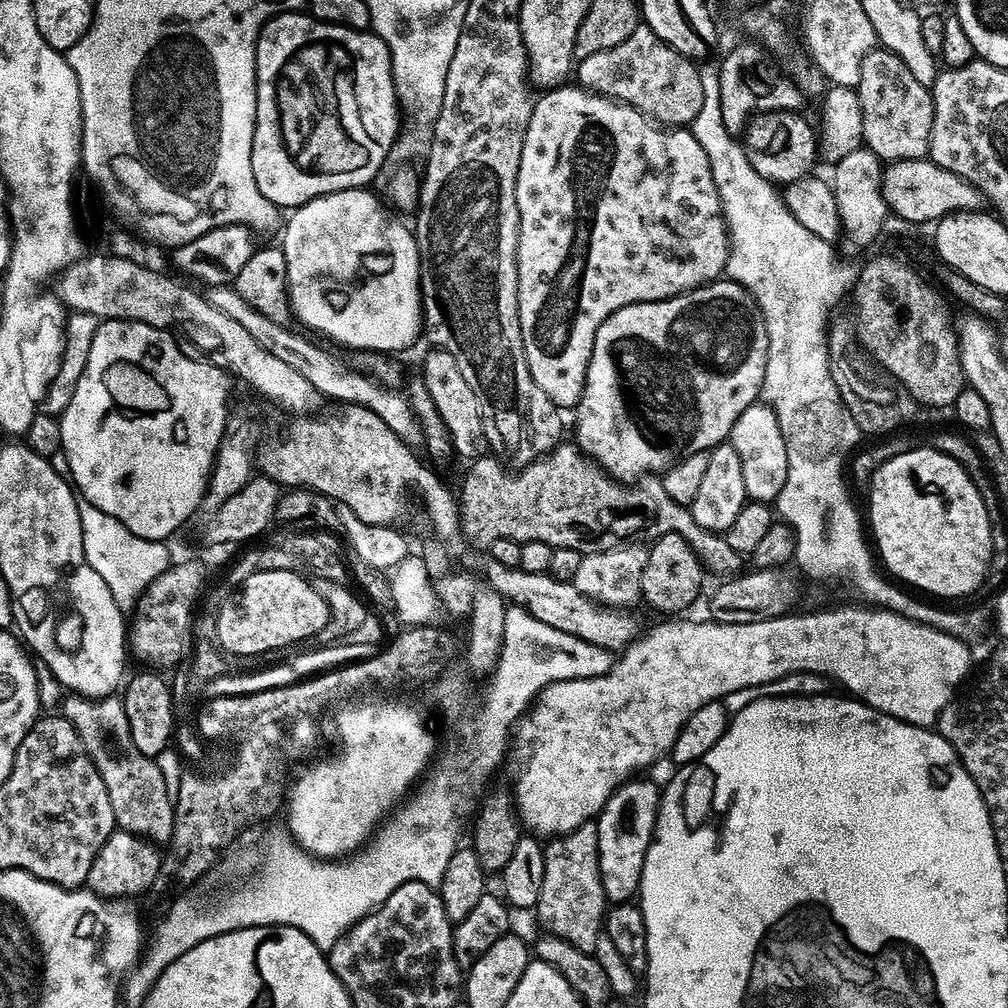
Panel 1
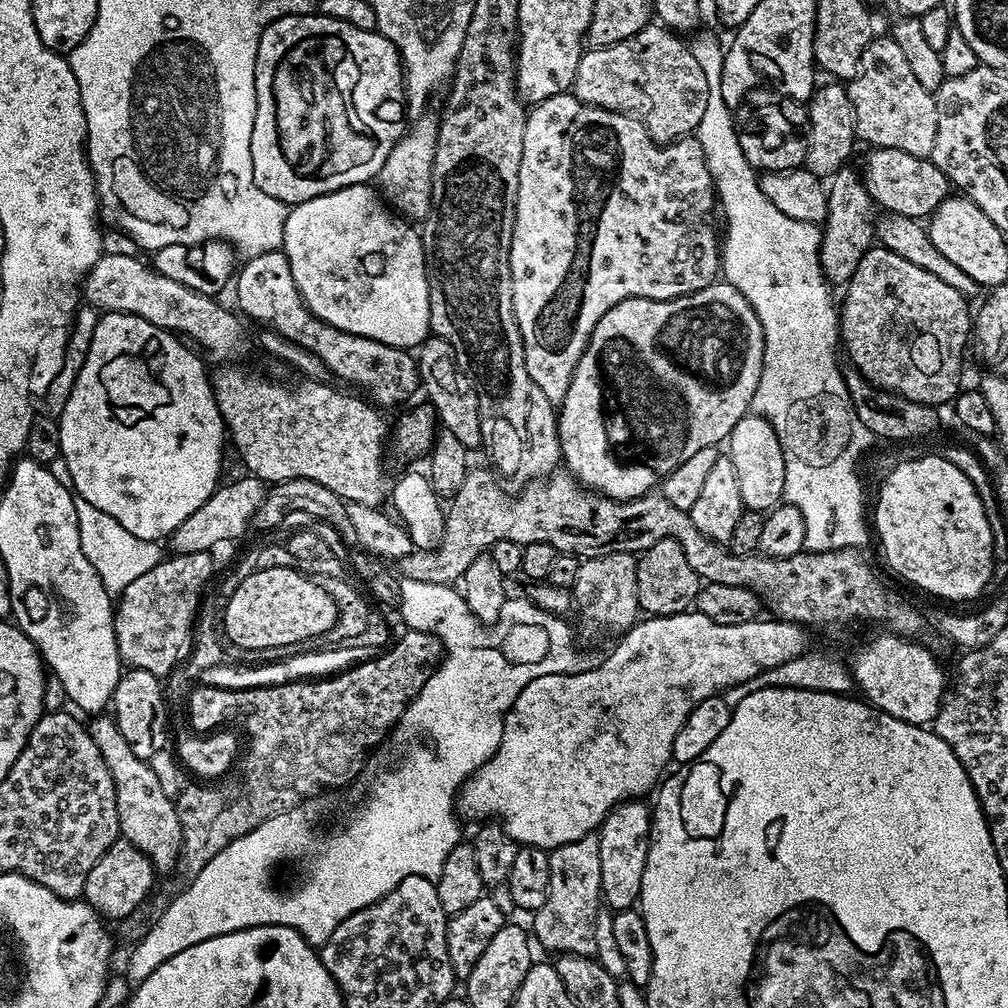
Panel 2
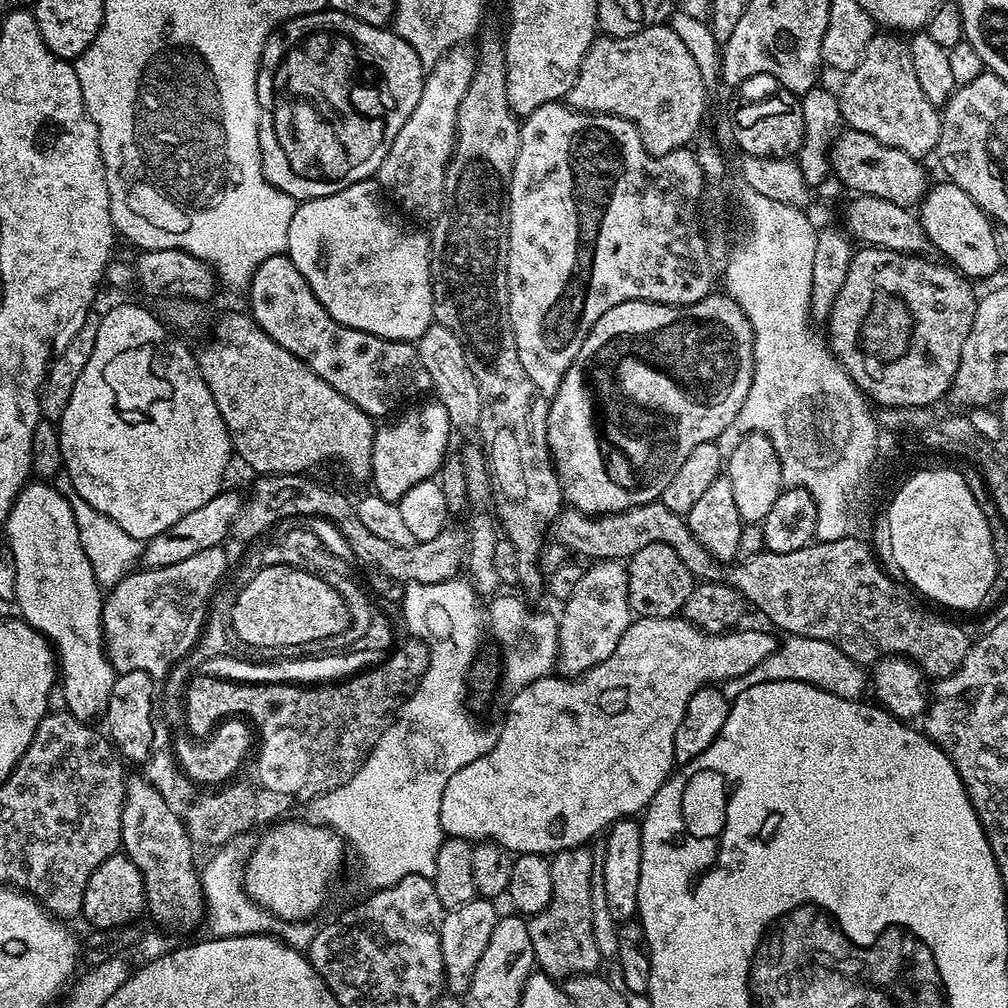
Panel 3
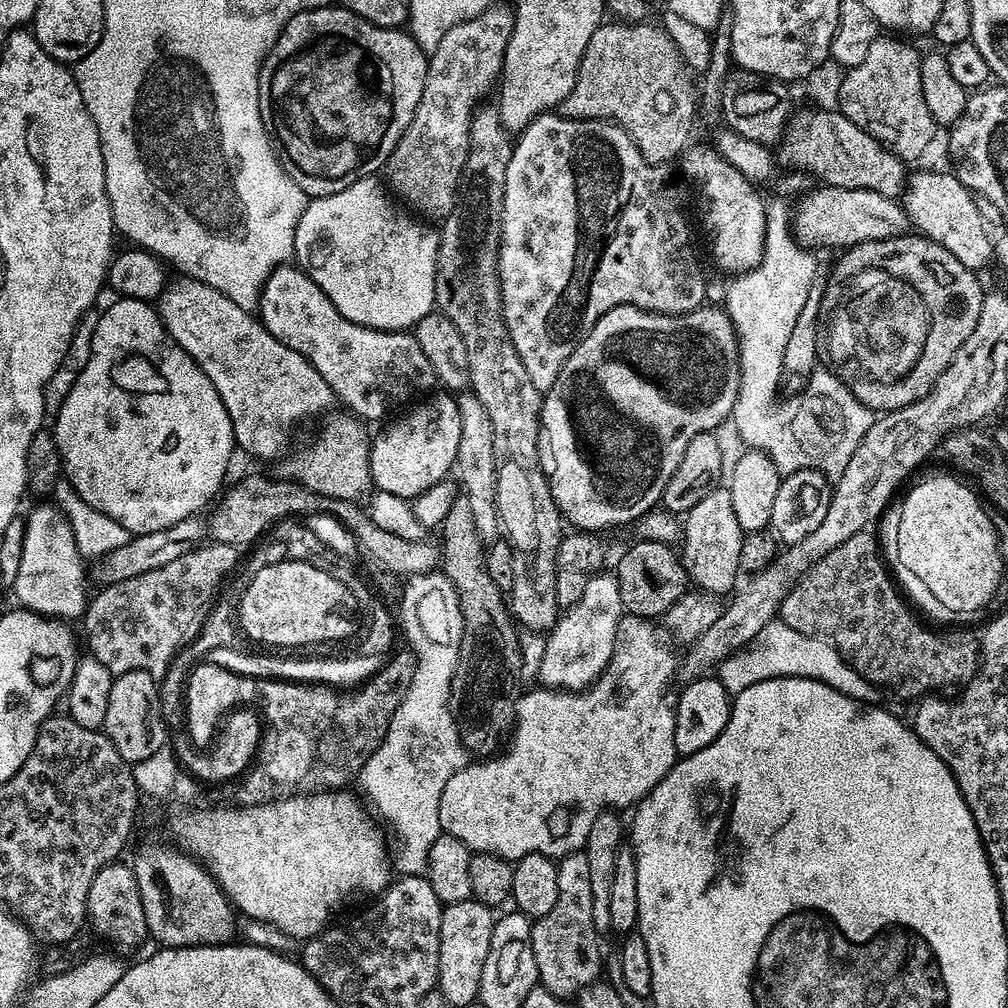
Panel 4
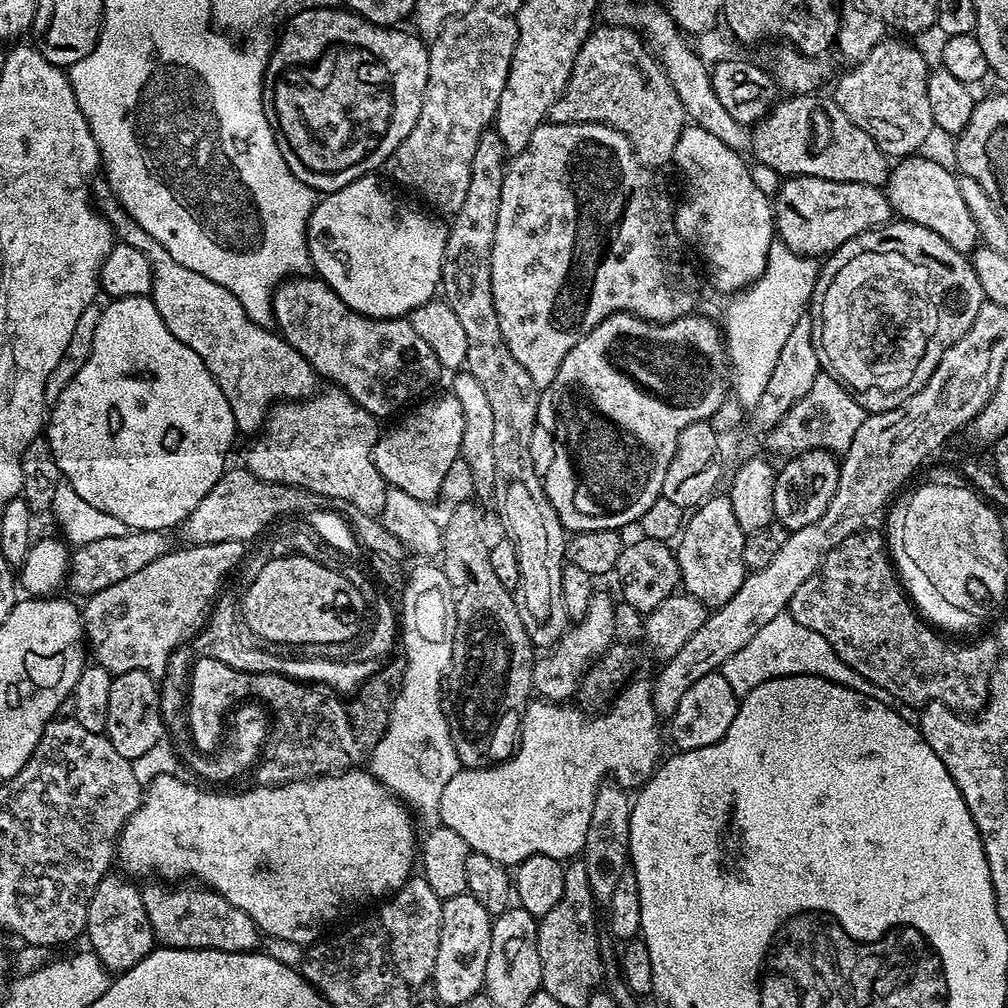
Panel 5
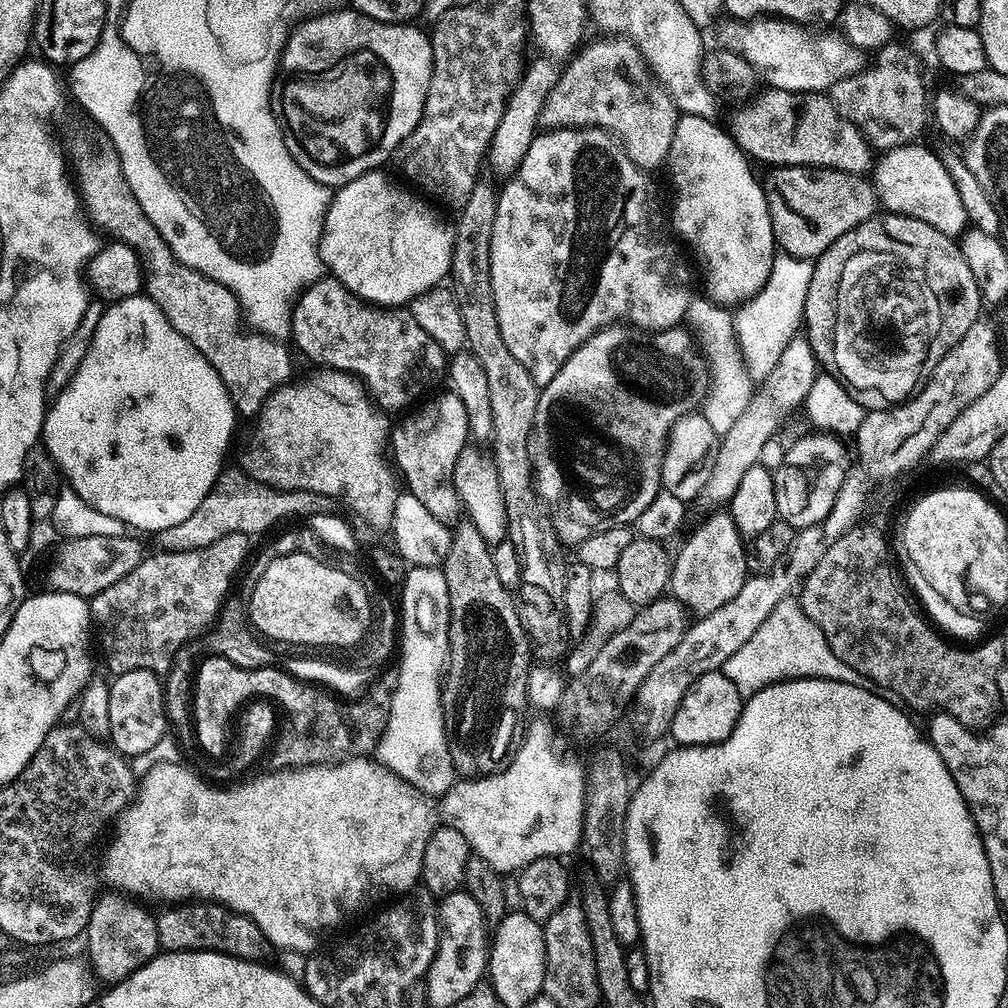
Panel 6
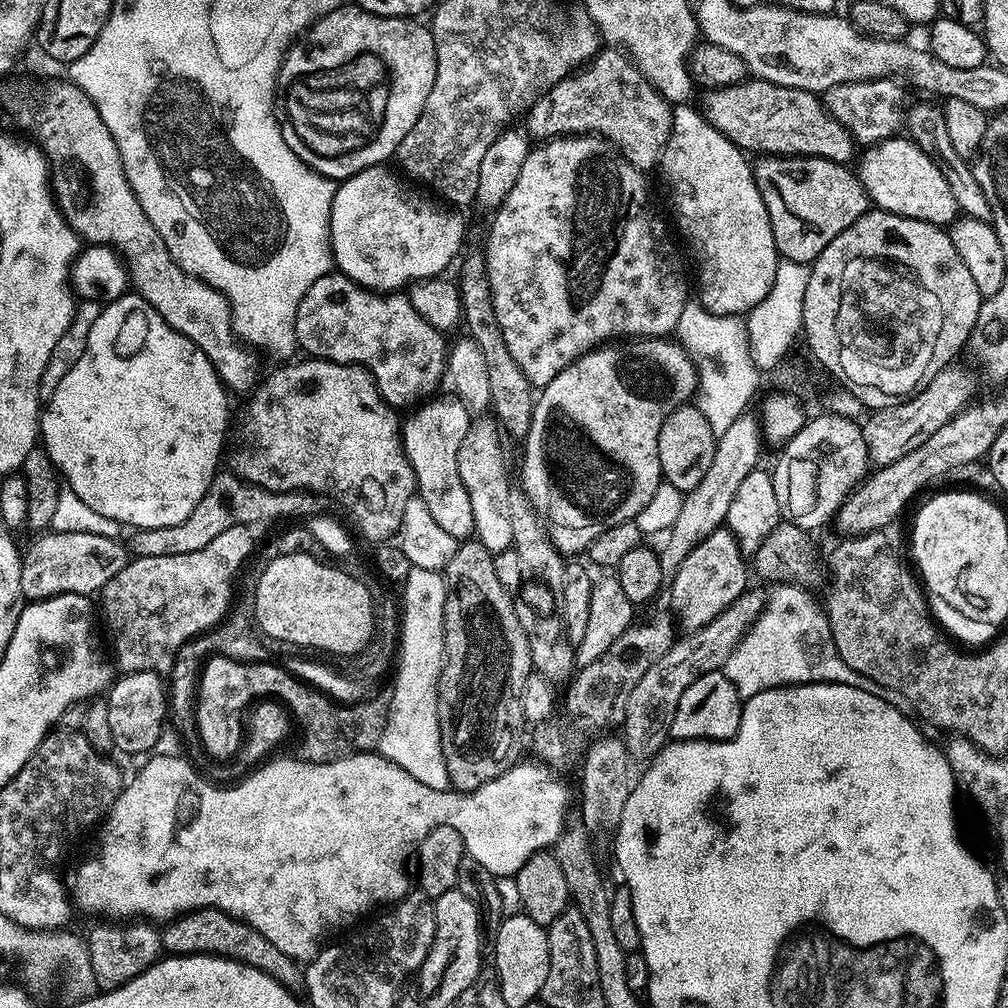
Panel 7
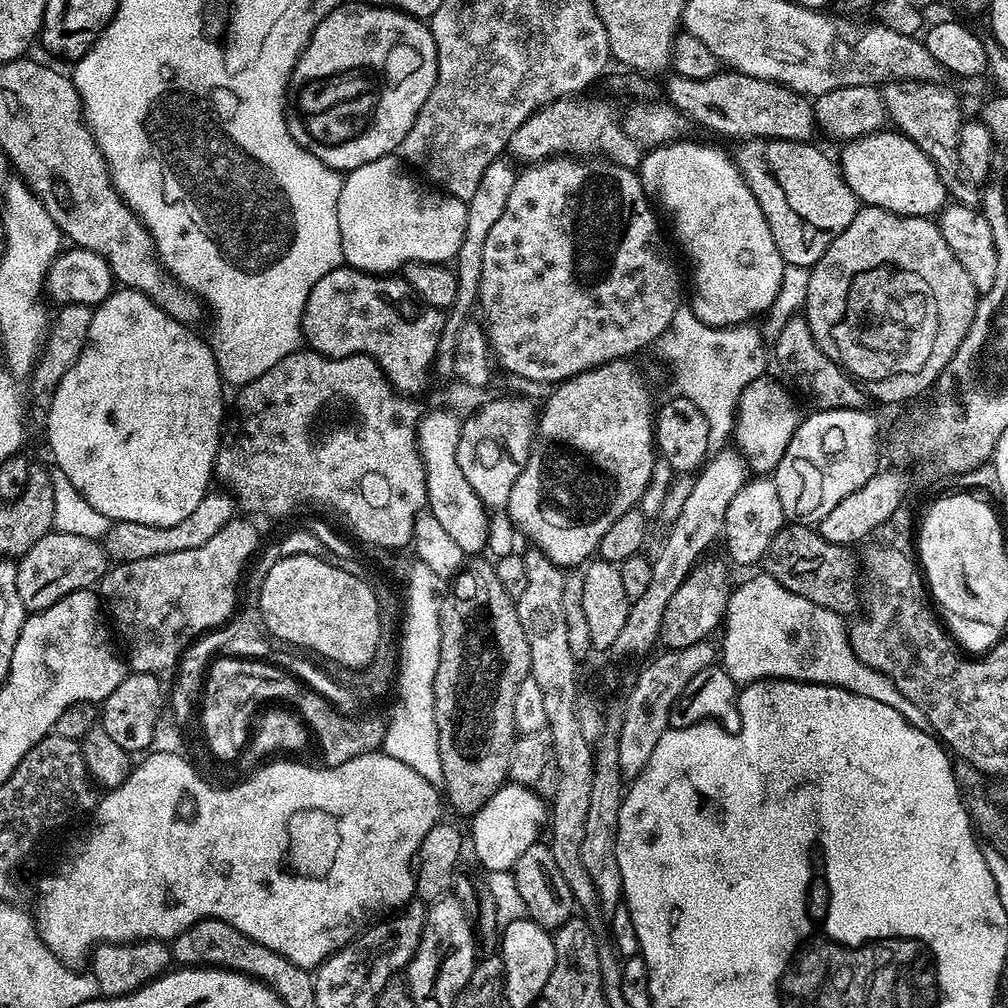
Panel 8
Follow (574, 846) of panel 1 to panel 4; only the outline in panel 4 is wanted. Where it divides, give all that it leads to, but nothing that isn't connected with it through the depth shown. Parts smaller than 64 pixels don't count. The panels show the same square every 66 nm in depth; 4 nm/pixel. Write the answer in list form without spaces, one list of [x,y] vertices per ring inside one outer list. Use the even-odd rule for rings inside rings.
[[[581,850],[559,857],[556,869],[558,899],[554,901],[550,914],[535,917],[532,945],[540,975],[539,987],[561,998],[575,998],[583,988],[601,979],[602,936],[594,926],[594,898],[590,895],[590,865],[586,862],[586,854]]]

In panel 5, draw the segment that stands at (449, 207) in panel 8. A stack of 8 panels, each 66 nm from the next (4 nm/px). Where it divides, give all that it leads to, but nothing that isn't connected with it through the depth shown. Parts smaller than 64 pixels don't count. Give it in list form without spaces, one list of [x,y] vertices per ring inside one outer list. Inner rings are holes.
[[[375,175],[359,176],[354,182],[350,182],[346,186],[342,186],[336,192],[327,193],[312,209],[312,217],[308,219],[308,259],[311,267],[316,268],[315,275],[324,283],[334,290],[342,302],[346,302],[346,306],[350,306],[356,312],[360,312],[364,316],[373,316],[379,320],[390,320],[393,318],[407,317],[418,306],[422,306],[427,300],[433,299],[437,295],[438,285],[441,283],[444,275],[444,255],[446,254],[446,242],[448,241],[449,225],[444,224],[435,215],[429,214],[427,211],[419,212],[416,208],[411,208],[404,200],[399,200],[394,193],[388,188],[383,188],[376,181]]]

